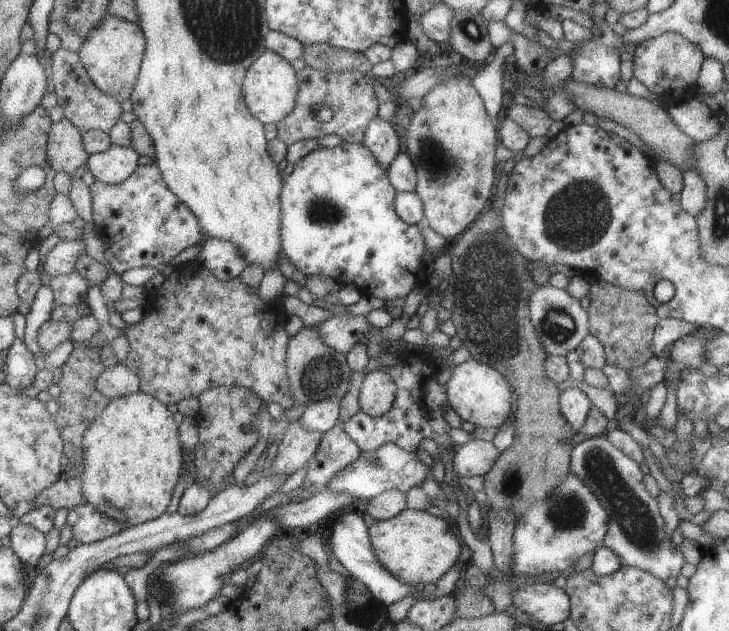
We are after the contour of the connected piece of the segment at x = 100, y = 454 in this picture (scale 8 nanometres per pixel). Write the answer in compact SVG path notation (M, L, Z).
M143 391L110 400L83 435L81 492L99 512L132 527L166 513L181 478L183 449L172 412Z

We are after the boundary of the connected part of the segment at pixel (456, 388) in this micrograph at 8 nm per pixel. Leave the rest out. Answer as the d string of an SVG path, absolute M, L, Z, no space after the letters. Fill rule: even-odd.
M468 358L464 364L454 365L452 376L445 385L449 405L456 414L476 427L498 429L512 412L510 386L507 379L488 364Z

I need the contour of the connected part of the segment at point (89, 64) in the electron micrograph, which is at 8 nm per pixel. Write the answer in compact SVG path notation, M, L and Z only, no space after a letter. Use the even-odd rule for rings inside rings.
M108 14L100 26L94 27L85 38L78 54L92 83L100 91L120 103L132 99L146 46L144 32L138 23L128 22L128 20Z

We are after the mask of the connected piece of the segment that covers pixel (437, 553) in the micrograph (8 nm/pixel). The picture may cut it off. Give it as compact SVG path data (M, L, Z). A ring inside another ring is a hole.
M405 509L392 519L376 521L369 534L377 560L400 581L414 587L437 583L461 560L466 548L454 523L427 511Z

